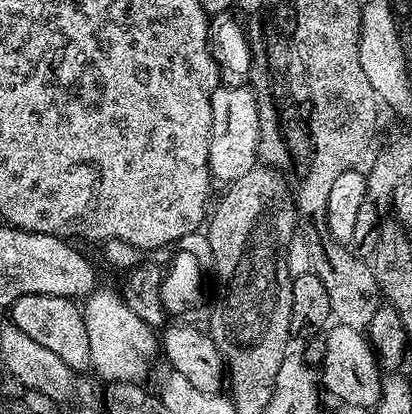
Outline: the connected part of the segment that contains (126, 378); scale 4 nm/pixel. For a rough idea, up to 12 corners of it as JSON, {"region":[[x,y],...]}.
{"region":[[112,290],[83,299],[91,373],[140,382],[158,334]]}

